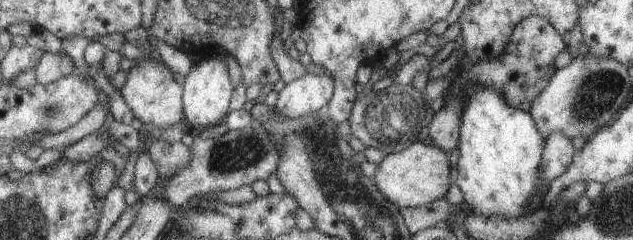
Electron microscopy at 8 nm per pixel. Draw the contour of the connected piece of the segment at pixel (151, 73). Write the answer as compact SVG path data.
M152 57L136 60L136 65L128 71L126 81L118 88L126 106L132 110L134 118L160 129L183 123L183 86L172 79L171 70L163 63L156 63Z

